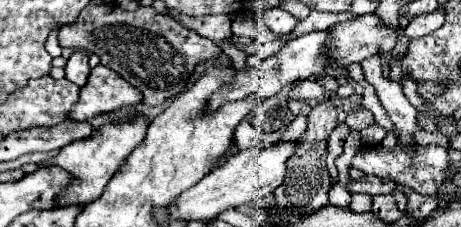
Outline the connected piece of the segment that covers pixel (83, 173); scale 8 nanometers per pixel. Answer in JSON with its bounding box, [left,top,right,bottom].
[40,116,148,206]

